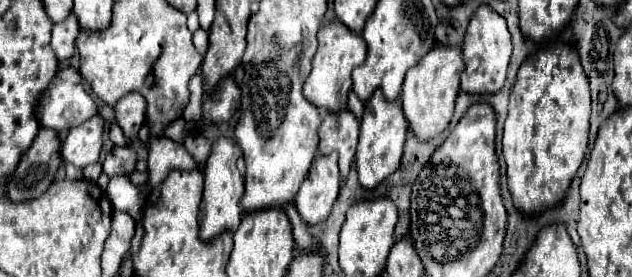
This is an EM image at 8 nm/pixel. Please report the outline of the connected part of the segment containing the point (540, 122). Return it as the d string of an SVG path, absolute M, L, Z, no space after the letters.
M559 42L542 47L518 70L504 126L508 188L516 210L538 216L566 198L570 182L586 156L588 130L590 88L576 48Z

